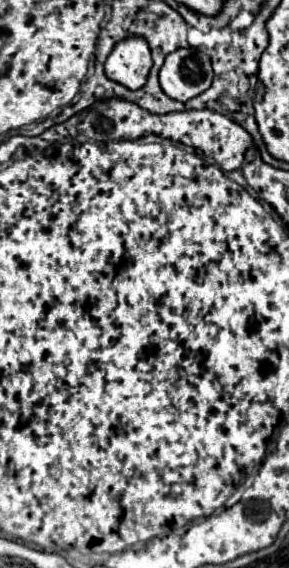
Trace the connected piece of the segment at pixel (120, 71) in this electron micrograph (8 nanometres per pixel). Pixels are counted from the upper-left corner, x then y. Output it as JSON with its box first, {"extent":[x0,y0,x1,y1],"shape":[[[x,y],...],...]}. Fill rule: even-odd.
{"extent":[104,37,150,91],"shape":[[[128,37],[120,41],[104,63],[106,77],[132,91],[144,87],[150,67],[150,47],[140,37]]]}

